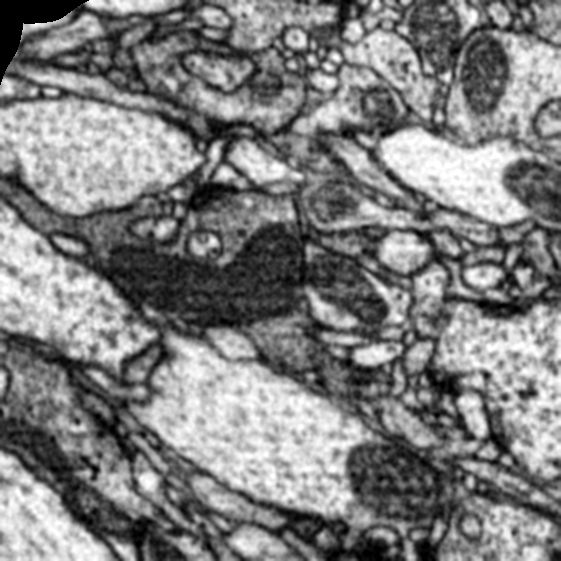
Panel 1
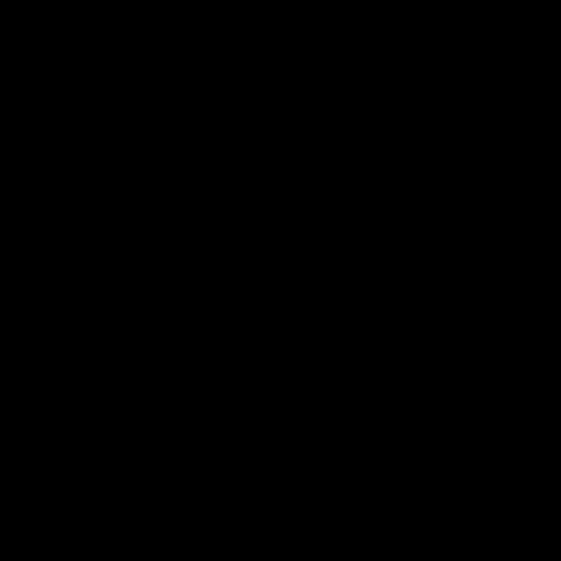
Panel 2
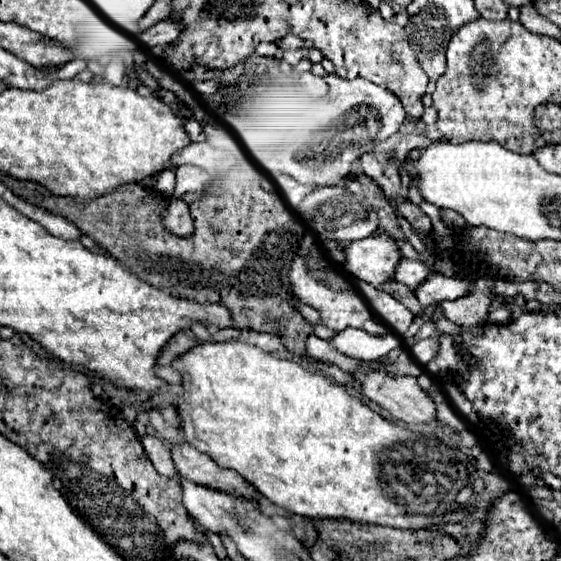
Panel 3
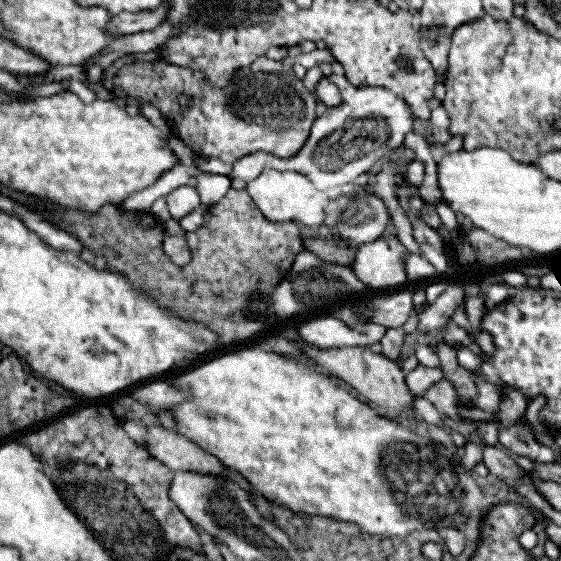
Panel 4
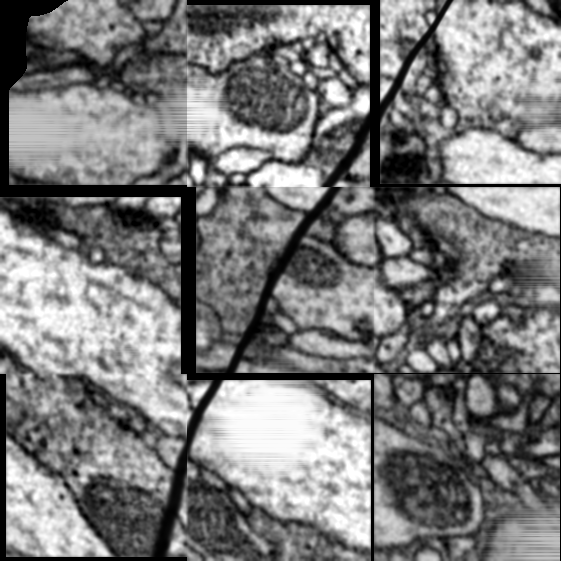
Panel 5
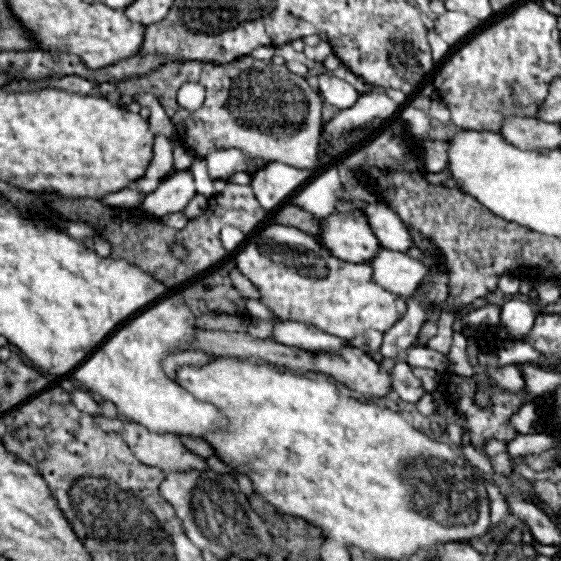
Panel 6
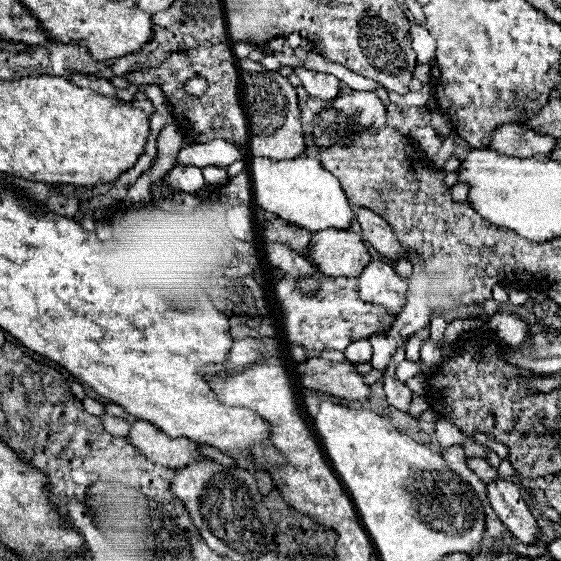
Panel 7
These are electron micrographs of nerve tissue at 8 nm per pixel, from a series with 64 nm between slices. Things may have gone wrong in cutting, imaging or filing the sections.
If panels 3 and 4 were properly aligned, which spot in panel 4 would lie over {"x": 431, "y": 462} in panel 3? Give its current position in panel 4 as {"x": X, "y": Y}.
{"x": 417, "y": 461}

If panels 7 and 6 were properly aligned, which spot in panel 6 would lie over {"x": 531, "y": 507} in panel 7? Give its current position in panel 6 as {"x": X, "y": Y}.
{"x": 540, "y": 501}

